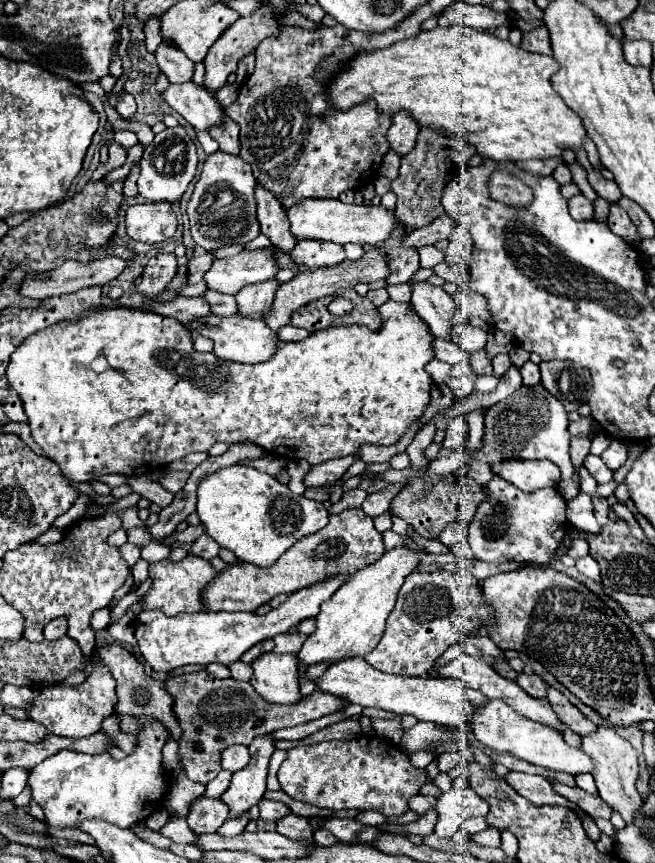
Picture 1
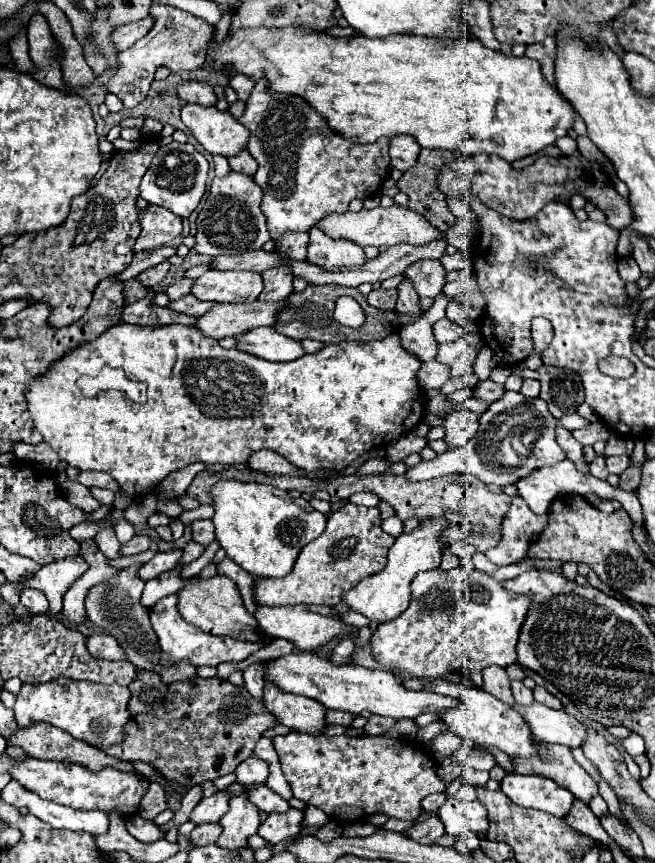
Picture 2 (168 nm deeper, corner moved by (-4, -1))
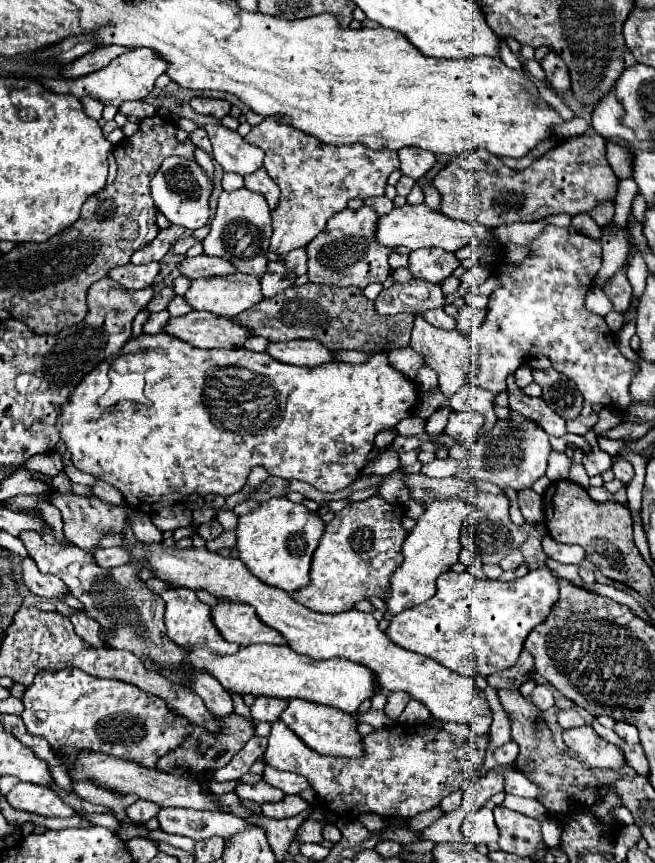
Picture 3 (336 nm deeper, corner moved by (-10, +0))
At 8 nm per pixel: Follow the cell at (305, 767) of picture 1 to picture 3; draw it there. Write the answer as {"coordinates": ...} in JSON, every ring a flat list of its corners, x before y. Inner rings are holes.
{"coordinates":[[276,721,272,725,270,737,268,737,268,749,264,753,264,759,270,767,278,771,290,771,304,775,322,803,336,815,358,819,362,813,378,813,382,817,402,817,410,819,418,813,424,813,428,809,434,809,440,805,440,801,458,791,460,785,470,779,478,769,484,765,484,753,488,749,490,737,486,735,470,735,466,743,456,741,448,731,436,729,430,723,418,723,418,725,392,725,382,731,374,731,364,737,366,755,360,759,342,759,342,757,324,757,312,751,298,739,282,721]]}

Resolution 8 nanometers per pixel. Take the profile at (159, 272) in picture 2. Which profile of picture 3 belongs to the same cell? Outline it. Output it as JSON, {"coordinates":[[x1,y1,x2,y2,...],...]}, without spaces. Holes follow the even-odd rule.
{"coordinates":[[128,263,126,267,114,267,110,269,110,279,120,283,122,287,128,289,144,289,154,283,154,277,160,271,160,263,146,263,146,265,132,265]]}

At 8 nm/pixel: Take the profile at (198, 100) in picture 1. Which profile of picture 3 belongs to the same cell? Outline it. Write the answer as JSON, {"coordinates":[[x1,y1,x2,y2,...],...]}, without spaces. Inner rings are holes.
{"coordinates":[[206,125,210,143,214,147,214,159,226,173,238,173,242,177,262,169,264,151,246,143,236,131,222,125]]}

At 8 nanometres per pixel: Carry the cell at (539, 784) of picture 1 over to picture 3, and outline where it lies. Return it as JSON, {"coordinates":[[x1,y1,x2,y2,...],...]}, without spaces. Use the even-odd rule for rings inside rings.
{"coordinates":[[504,771,504,791,510,795,518,795,518,797,530,797,536,799,538,797,538,787,526,779,520,771]]}

